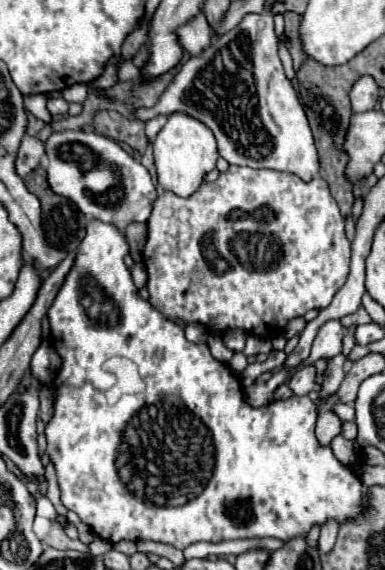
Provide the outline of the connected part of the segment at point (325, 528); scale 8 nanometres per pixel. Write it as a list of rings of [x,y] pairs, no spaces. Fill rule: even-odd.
[[[327,520],[321,524],[321,536],[319,536],[319,550],[321,552],[329,552],[333,548],[335,538],[337,538],[337,530],[339,530],[337,520]]]

